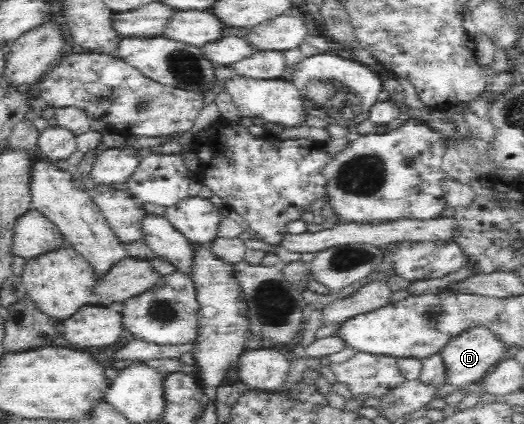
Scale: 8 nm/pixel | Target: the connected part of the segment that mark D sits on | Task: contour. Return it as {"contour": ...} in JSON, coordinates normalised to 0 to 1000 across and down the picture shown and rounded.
{"contour":[[[905,767],[868,790],[840,833],[855,873],[855,906],[893,910],[912,906],[935,870],[964,847],[969,840],[969,818],[937,771]]]}

